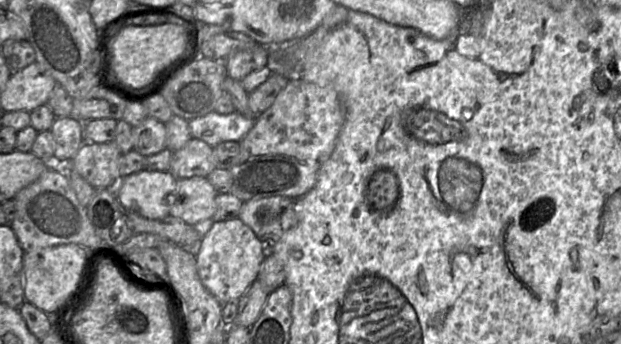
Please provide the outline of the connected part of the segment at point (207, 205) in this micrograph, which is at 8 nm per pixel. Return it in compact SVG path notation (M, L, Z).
M206 177L177 179L176 200L171 206L170 215L192 226L211 219L215 213L217 194Z

